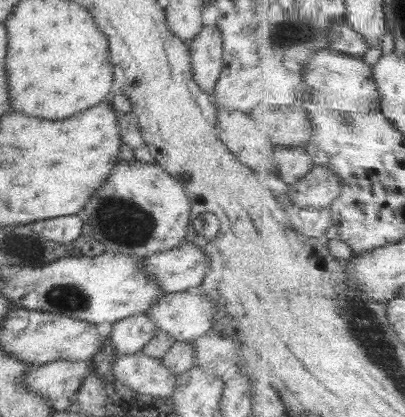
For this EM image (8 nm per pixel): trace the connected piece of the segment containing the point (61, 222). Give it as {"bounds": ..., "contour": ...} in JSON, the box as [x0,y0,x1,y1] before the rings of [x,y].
{"bounds":[33,215,83,244],"contour":[[[77,215],[58,216],[55,218],[37,220],[33,223],[33,234],[53,242],[69,244],[77,240],[83,228],[83,218]]]}

